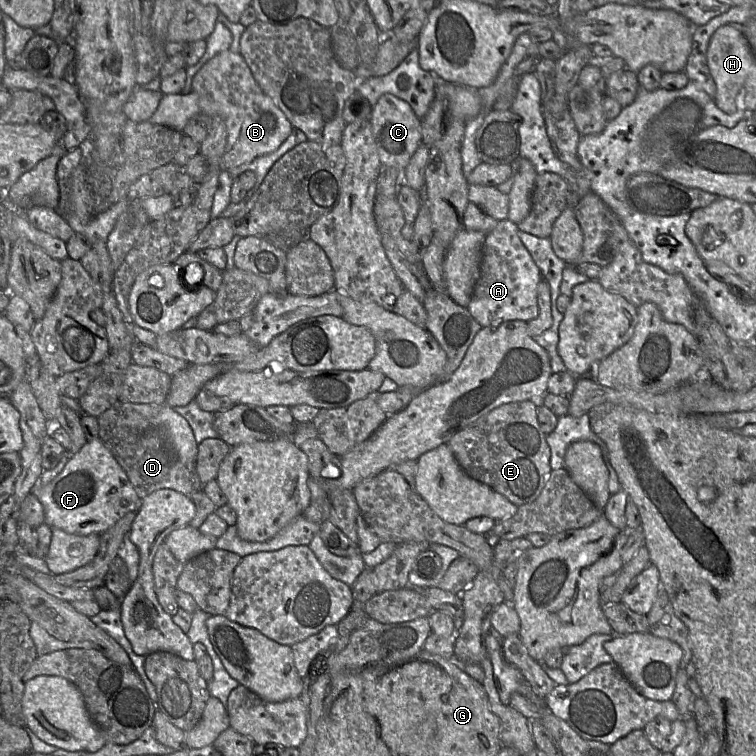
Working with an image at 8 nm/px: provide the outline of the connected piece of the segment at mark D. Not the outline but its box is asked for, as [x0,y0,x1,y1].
[97,400,203,499]

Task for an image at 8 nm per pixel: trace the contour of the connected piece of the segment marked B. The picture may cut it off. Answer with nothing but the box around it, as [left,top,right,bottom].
[192,52,293,171]

